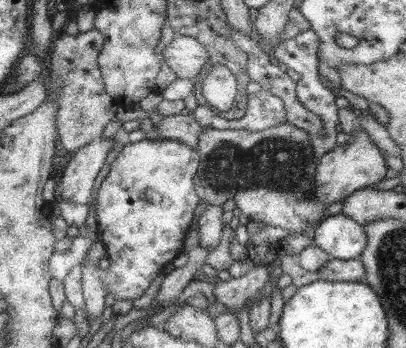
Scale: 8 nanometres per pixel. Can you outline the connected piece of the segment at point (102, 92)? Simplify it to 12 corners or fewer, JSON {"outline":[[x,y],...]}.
{"outline":[[96,28],[59,33],[47,89],[59,93],[63,154],[100,138],[116,114]]}

